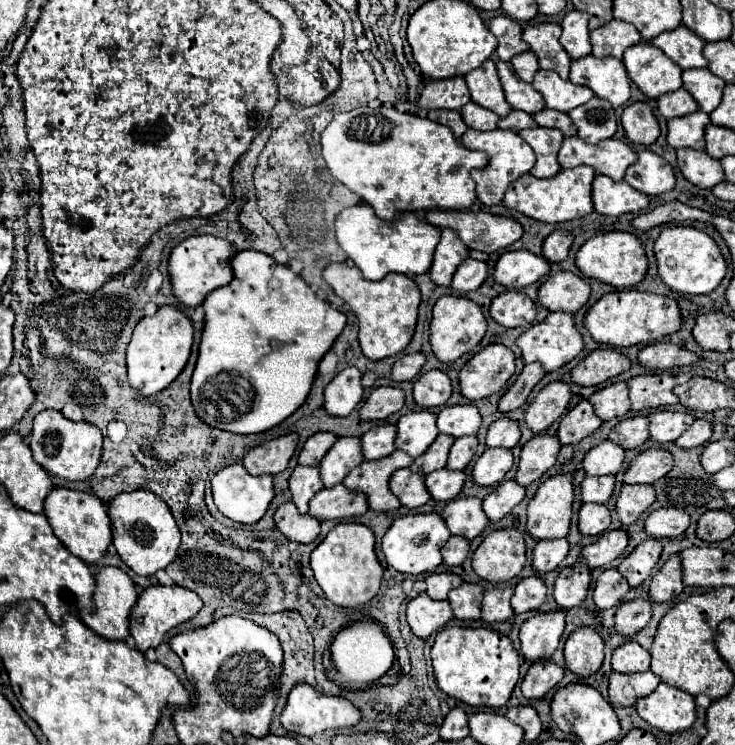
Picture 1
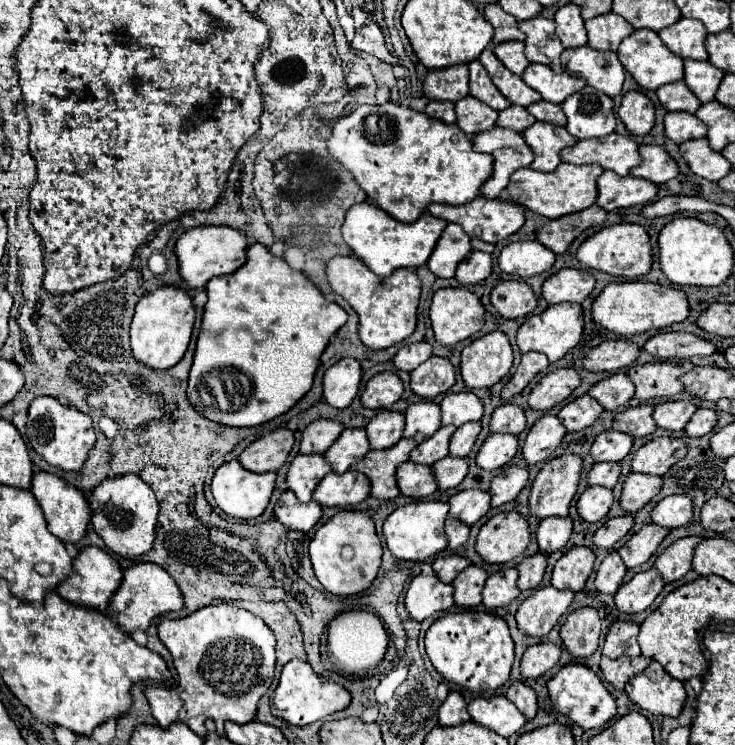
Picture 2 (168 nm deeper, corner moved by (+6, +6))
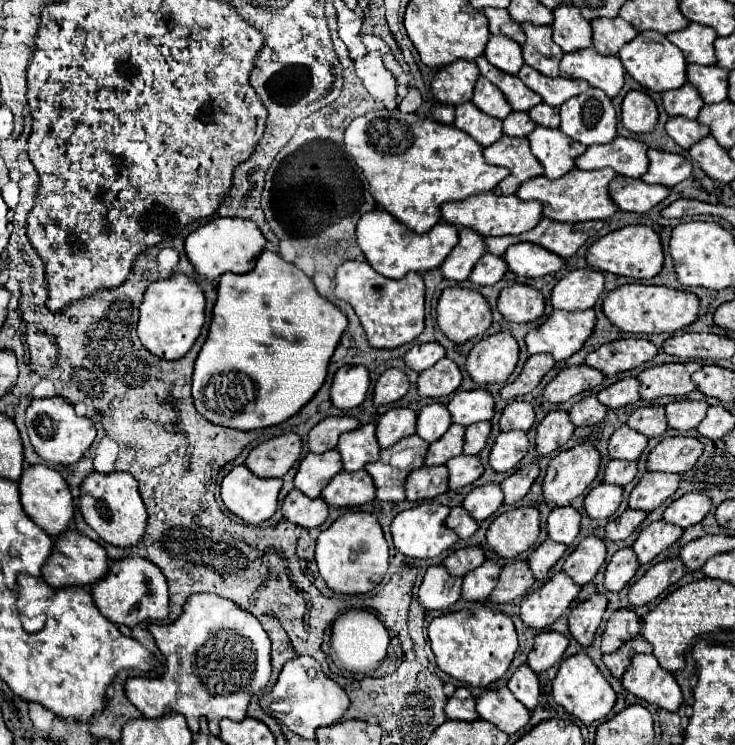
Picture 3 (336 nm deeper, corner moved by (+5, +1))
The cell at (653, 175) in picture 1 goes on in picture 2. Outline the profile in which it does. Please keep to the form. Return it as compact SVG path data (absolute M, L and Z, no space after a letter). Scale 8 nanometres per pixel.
M642 144L640 146L640 156L642 156L642 164L636 166L630 174L638 176L638 178L648 178L656 184L664 184L672 178L678 176L678 164L676 160L660 146L648 146Z

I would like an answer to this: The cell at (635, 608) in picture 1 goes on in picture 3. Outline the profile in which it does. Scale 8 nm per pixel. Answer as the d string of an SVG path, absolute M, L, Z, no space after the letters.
M669 559L653 565L631 589L629 589L629 603L633 607L641 607L651 603L659 597L669 585L677 583L685 575L683 563L679 559Z

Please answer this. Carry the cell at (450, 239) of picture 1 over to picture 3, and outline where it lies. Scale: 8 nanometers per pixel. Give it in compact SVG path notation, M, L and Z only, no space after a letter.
M461 229L459 243L451 249L451 253L445 257L439 269L445 279L463 283L483 253L485 253L483 237L473 229Z

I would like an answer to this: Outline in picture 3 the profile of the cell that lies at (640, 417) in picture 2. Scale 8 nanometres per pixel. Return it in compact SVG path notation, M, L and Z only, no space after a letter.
M647 405L647 407L639 407L635 409L629 419L627 425L635 431L639 431L641 435L645 435L647 439L659 437L667 431L667 421L665 421L665 409L661 405Z

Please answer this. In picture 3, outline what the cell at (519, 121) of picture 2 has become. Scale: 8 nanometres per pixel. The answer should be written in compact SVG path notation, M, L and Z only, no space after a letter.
M509 113L509 117L503 119L503 133L511 137L527 137L535 129L535 121L529 117L529 113Z

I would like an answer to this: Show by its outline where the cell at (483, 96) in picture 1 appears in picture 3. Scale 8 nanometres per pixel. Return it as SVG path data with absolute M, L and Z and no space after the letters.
M483 75L477 79L475 93L473 93L471 101L477 109L481 109L483 113L497 117L497 119L505 119L513 111L511 105L507 103L505 95L491 81L487 81Z

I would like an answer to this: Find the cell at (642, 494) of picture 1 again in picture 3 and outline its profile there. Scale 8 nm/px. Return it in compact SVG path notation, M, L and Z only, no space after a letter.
M645 473L629 495L629 507L641 511L657 509L665 499L669 499L679 487L681 477L669 473Z

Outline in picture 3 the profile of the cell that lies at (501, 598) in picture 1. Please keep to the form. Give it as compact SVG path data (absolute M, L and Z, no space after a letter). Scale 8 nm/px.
M515 561L513 565L507 565L501 569L499 583L491 591L489 601L511 603L511 601L523 597L533 587L533 583L535 583L535 579L533 579L529 565L525 561Z

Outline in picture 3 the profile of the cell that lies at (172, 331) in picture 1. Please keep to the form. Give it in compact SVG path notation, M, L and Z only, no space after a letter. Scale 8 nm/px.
M173 275L149 285L143 303L139 307L137 335L145 349L159 359L177 361L187 355L205 323L205 297L195 279L185 275Z

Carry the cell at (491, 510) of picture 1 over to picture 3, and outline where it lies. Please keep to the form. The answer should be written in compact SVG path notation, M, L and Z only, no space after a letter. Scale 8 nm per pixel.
M525 465L521 469L517 469L511 477L507 477L501 483L501 489L505 493L505 505L513 505L519 499L523 499L527 495L527 491L531 489L535 477L539 475L539 467L537 465Z

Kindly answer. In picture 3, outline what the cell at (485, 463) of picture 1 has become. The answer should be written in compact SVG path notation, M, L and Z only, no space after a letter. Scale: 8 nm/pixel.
M523 431L499 433L489 455L489 465L493 467L493 471L505 473L525 457L525 449L529 449L529 441Z

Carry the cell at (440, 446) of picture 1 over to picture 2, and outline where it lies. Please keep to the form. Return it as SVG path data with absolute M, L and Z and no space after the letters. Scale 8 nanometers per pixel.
M442 426L434 436L430 436L428 440L424 440L422 444L418 444L412 454L410 454L410 460L416 462L416 464L434 464L438 462L440 458L448 456L448 442L450 442L450 436L454 434L456 426Z

